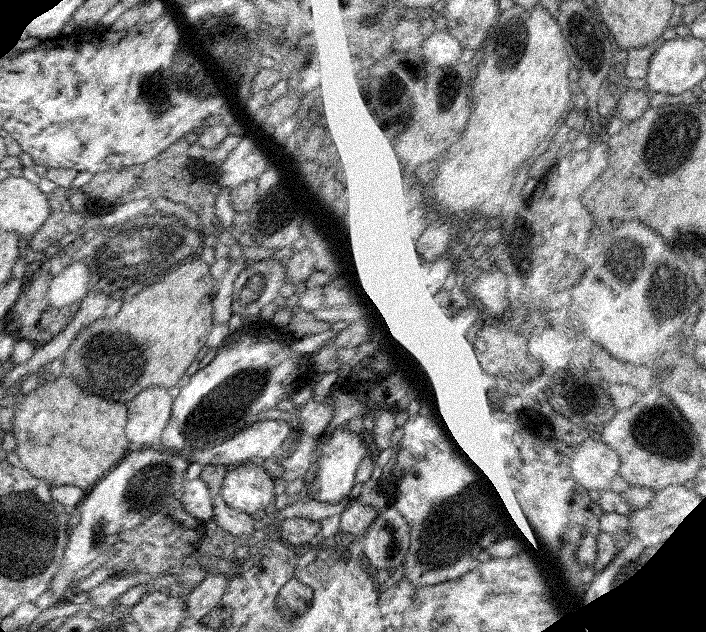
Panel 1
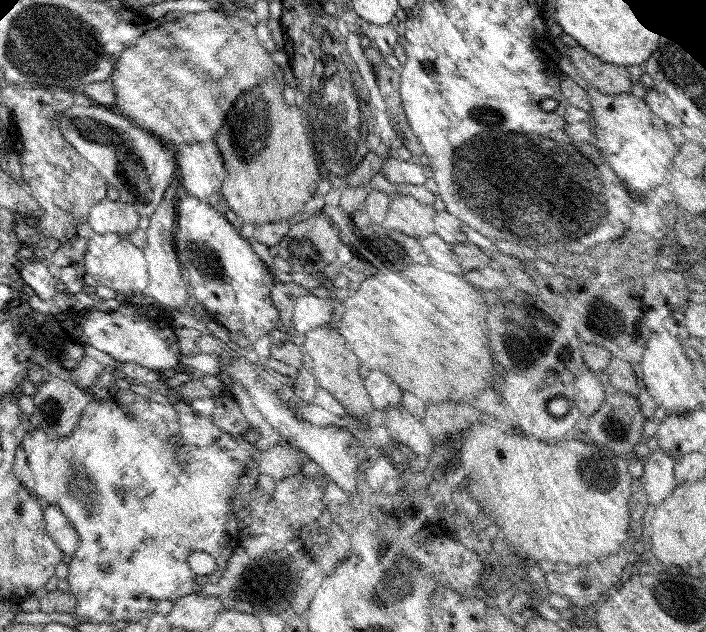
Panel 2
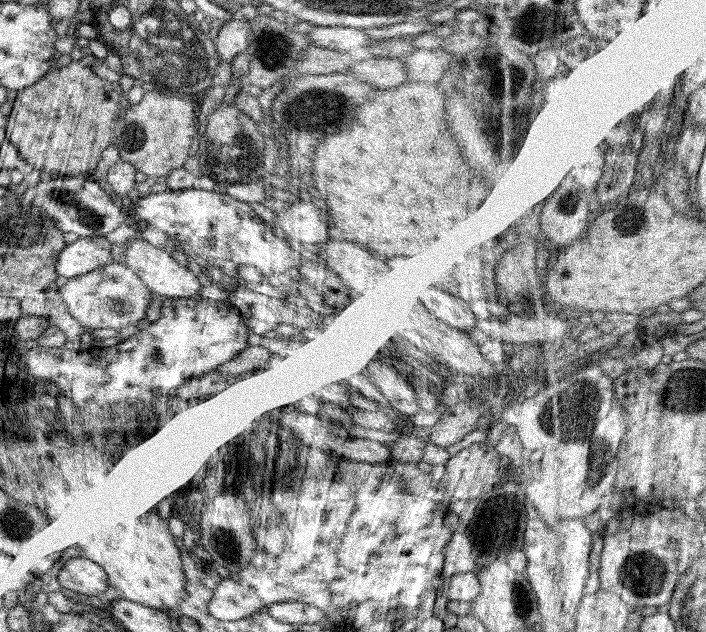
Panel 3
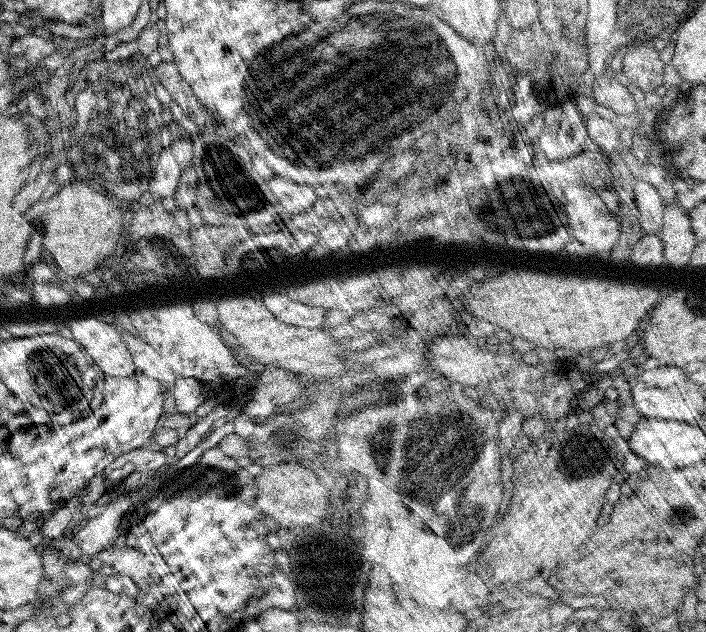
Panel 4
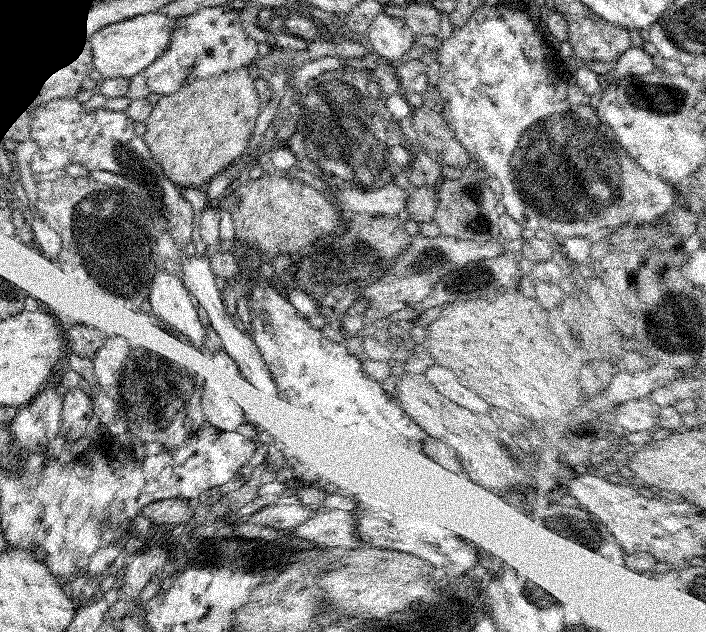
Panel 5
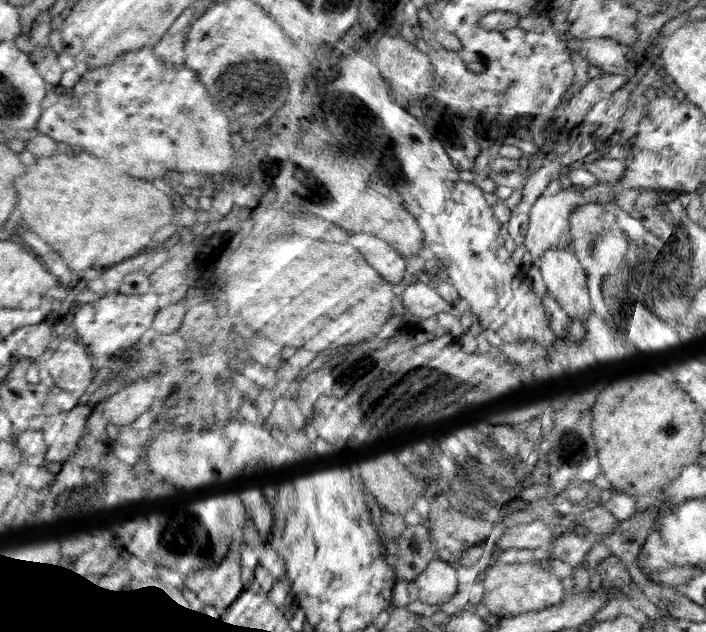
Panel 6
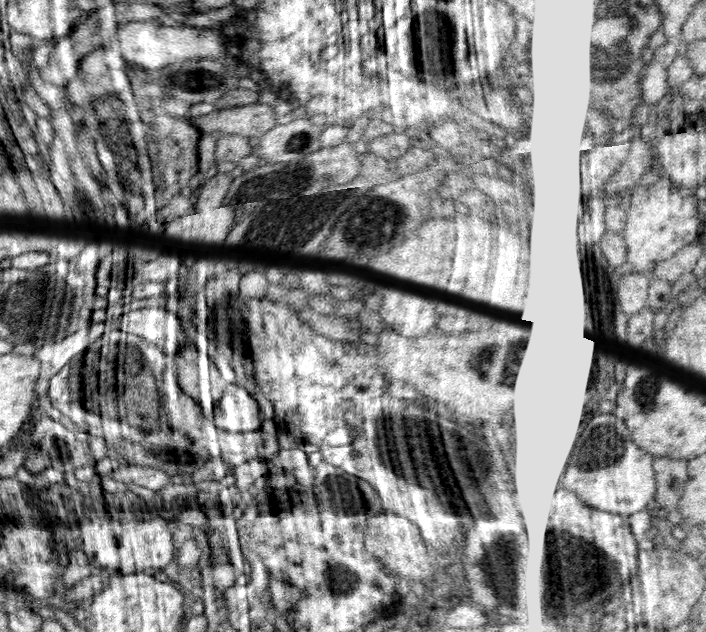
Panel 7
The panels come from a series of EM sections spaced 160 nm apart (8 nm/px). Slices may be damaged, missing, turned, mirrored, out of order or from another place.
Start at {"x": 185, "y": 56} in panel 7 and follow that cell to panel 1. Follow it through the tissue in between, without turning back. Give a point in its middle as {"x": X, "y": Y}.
{"x": 18, "y": 208}

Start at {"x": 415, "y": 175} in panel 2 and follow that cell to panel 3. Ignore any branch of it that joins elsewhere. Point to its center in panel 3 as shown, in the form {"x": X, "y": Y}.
{"x": 232, "y": 38}

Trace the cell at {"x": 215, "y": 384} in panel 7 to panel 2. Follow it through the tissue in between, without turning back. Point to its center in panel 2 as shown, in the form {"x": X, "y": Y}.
{"x": 165, "y": 286}

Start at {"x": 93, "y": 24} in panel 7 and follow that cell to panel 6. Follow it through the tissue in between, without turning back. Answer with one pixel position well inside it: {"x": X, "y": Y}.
{"x": 530, "y": 536}

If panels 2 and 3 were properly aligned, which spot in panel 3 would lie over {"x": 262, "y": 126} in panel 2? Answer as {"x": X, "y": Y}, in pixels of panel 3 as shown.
{"x": 131, "y": 121}

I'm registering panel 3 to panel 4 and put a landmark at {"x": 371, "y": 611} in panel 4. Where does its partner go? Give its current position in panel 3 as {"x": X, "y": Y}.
{"x": 534, "y": 533}

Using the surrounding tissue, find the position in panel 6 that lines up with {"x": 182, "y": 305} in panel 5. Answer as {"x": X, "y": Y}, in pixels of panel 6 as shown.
{"x": 645, "y": 330}

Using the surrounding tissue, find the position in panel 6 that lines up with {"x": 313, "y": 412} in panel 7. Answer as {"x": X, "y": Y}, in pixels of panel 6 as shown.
{"x": 466, "y": 212}

